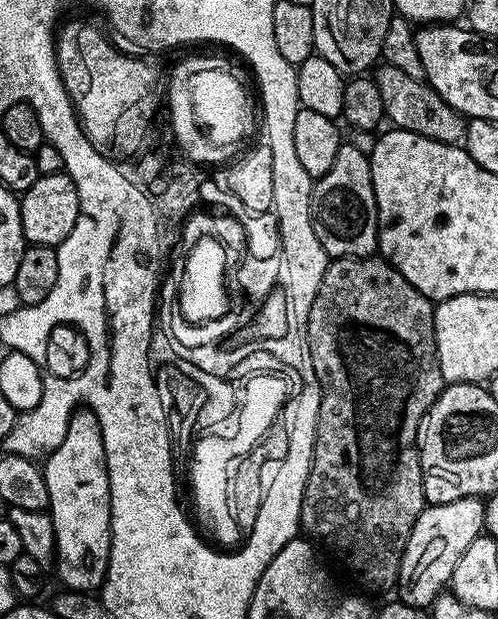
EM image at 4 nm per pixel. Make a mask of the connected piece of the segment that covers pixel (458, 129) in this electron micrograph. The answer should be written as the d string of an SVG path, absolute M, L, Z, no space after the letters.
M387 63L379 65L377 70L374 79L381 91L385 117L393 127L408 129L411 133L432 137L444 144L459 143L463 139L467 119L450 107L425 81L411 78L410 74Z

